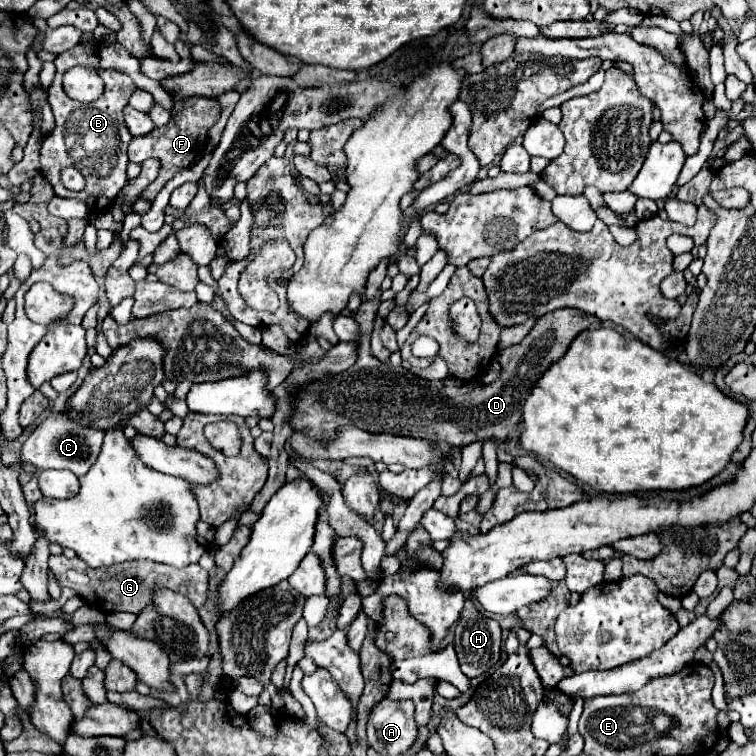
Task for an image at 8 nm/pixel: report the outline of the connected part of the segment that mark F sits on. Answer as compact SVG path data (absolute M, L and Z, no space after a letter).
M169 93L173 99L173 109L171 109L171 121L163 127L155 127L151 133L143 135L143 137L133 137L129 143L129 161L131 163L141 163L149 157L157 157L161 161L161 171L157 175L157 179L143 189L143 199L147 201L155 201L157 193L165 187L165 183L179 173L181 169L187 169L189 165L193 165L201 155L203 149L207 145L207 133L213 127L213 123L219 119L219 103L217 99L207 99L207 97L191 97L191 99L175 99L173 93Z

